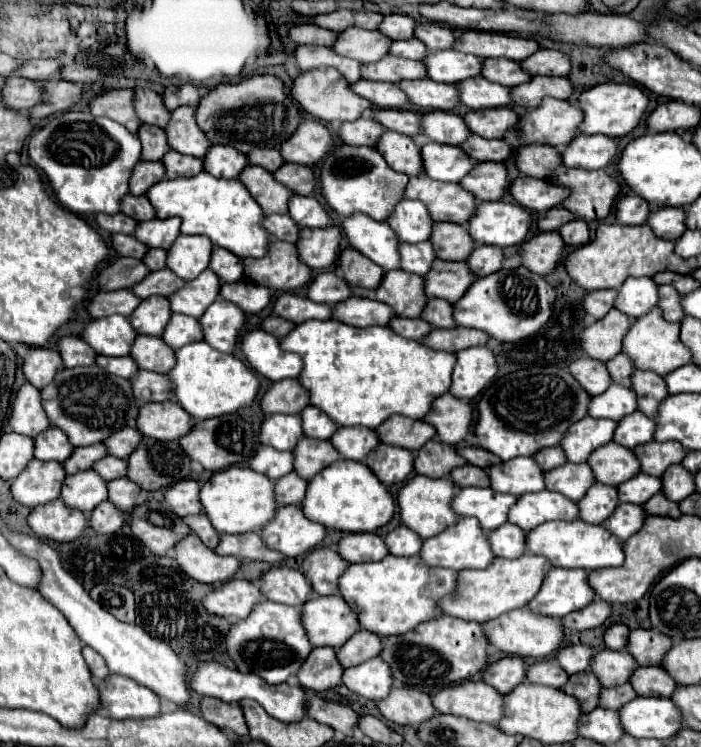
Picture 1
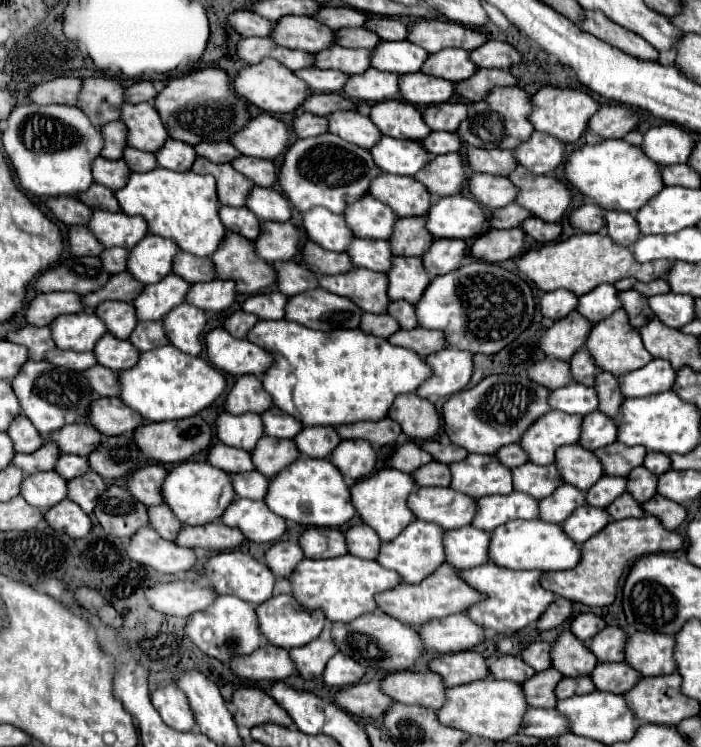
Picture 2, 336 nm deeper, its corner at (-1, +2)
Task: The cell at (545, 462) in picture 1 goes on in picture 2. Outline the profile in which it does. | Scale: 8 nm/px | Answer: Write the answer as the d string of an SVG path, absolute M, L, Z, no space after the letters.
M517 443L501 447L501 449L495 453L495 459L497 459L499 463L503 463L505 467L509 467L509 469L527 463L527 455L523 455L523 449L519 449Z

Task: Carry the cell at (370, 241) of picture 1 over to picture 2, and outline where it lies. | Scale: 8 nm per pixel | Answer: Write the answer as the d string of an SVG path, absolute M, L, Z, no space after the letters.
M313 207L303 213L303 231L307 239L315 241L327 251L345 251L347 241L351 241L353 233L347 229L341 215L335 215L323 207Z

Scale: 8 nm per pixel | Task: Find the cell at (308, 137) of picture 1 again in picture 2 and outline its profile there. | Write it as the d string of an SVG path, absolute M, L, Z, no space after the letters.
M261 113L229 137L229 143L243 155L275 159L289 147L289 129L277 117Z

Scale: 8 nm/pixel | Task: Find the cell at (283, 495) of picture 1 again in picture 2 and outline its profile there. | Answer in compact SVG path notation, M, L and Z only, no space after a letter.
M251 471L251 473L235 473L235 475L231 475L231 483L233 483L233 491L235 491L237 497L263 499L265 493L267 493L269 479L263 477L259 471Z

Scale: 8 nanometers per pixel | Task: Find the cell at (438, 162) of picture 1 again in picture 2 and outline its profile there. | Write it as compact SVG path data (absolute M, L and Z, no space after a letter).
M381 137L371 155L381 171L393 175L415 175L431 159L419 141L395 141L393 137Z

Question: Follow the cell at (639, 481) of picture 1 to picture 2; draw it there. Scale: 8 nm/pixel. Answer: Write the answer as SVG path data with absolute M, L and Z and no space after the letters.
M603 475L587 493L585 499L593 507L607 507L615 497L619 497L625 491L625 479L623 477L607 477Z

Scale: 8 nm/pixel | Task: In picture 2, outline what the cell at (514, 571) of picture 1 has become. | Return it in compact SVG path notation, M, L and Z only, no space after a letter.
M443 563L439 569L435 569L435 573L431 573L427 577L427 581L423 581L419 585L399 583L397 587L375 595L375 603L381 613L385 613L389 617L397 617L397 621L403 621L405 625L411 625L411 627L419 627L419 625L423 625L423 621L441 619L441 617L447 617L453 613L463 613L463 611L467 611L469 605L473 605L481 599L483 599L483 595L477 593L475 589L471 589L465 581L461 581L457 577L457 573L451 569L451 565L447 565L447 563Z

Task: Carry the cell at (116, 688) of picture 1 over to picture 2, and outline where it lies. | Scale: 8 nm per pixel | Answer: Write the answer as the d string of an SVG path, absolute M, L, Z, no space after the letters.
M167 685L167 689L157 689L155 693L151 693L151 701L169 727L177 731L195 729L195 715L187 703L185 693L179 687Z

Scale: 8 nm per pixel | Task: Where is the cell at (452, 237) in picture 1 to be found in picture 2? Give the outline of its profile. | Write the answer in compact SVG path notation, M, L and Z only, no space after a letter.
M423 217L397 219L389 237L391 253L407 257L421 257L429 249L431 241L433 237L427 233Z

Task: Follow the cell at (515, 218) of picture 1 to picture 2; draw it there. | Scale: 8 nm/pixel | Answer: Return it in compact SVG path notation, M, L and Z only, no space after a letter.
M463 195L439 197L431 203L427 215L427 231L433 237L469 239L485 231L487 217L475 199Z

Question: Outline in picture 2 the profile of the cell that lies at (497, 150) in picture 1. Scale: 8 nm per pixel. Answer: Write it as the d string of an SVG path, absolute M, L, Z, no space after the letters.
M431 131L425 139L423 139L423 149L427 149L427 153L431 155L445 155L451 151L459 151L461 141L455 133L443 133L443 131Z

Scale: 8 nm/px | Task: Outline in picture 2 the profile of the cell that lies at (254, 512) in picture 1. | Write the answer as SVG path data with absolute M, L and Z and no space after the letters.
M183 461L169 469L161 483L161 495L165 505L183 525L205 525L217 521L227 505L235 499L235 491L231 489L231 475L215 469L207 461Z

